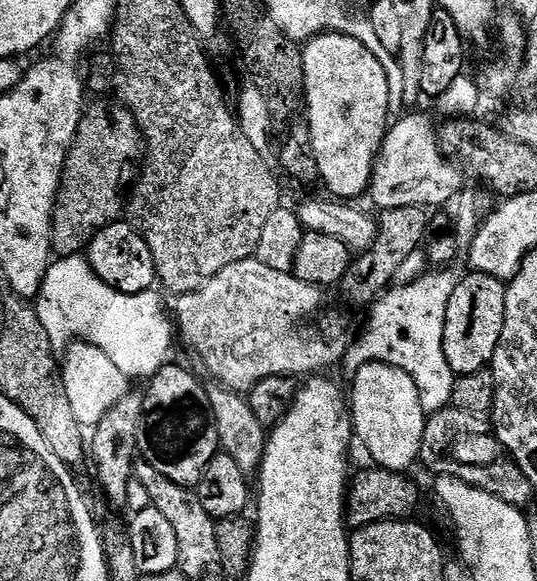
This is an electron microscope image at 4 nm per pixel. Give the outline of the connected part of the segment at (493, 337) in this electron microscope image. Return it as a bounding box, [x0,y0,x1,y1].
[444,271,505,376]

